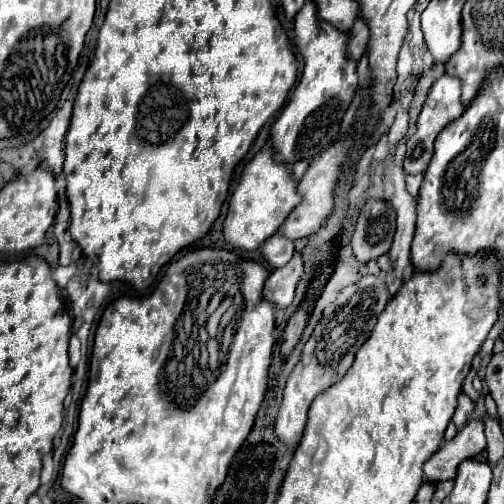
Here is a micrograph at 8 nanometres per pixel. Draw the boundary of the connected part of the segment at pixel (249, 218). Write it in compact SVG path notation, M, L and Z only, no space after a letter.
M259 151L243 169L237 187L229 199L229 213L223 223L223 237L227 243L237 249L255 251L265 243L273 233L279 231L285 217L293 207L301 203L301 195L297 193L297 185L291 179L289 167L285 163L277 163L273 159L273 151Z

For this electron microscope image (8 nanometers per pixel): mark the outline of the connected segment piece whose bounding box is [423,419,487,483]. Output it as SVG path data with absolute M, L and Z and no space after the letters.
M471 419L451 441L443 441L443 445L425 461L423 479L429 483L439 483L443 479L455 479L457 465L465 459L473 459L485 453L487 443L483 435L483 421Z

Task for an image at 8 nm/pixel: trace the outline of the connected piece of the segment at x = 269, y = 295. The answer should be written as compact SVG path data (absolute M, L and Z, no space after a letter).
M299 253L293 255L293 259L281 267L275 269L263 287L263 299L271 301L277 309L285 309L291 305L295 297L295 287L303 275L303 259Z

